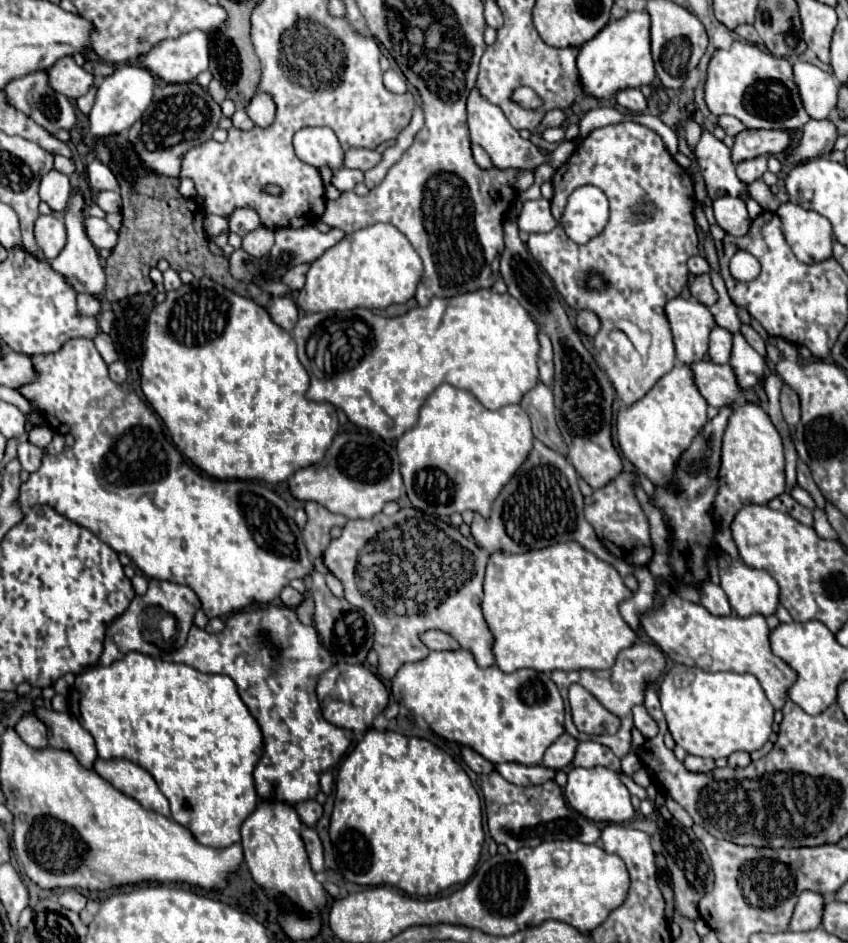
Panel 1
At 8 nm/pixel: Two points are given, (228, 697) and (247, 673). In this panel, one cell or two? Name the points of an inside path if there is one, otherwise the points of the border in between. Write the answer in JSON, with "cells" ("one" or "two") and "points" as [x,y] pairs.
{"cells":"two","points":[[185,664],[203,673],[230,676],[236,682],[240,698],[252,713],[252,716],[258,721],[264,739]]}

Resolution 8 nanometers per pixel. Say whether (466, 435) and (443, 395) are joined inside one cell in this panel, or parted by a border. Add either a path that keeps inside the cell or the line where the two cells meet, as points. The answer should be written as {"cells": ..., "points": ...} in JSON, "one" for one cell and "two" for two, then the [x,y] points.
{"cells":"one","points":[[452,420]]}

